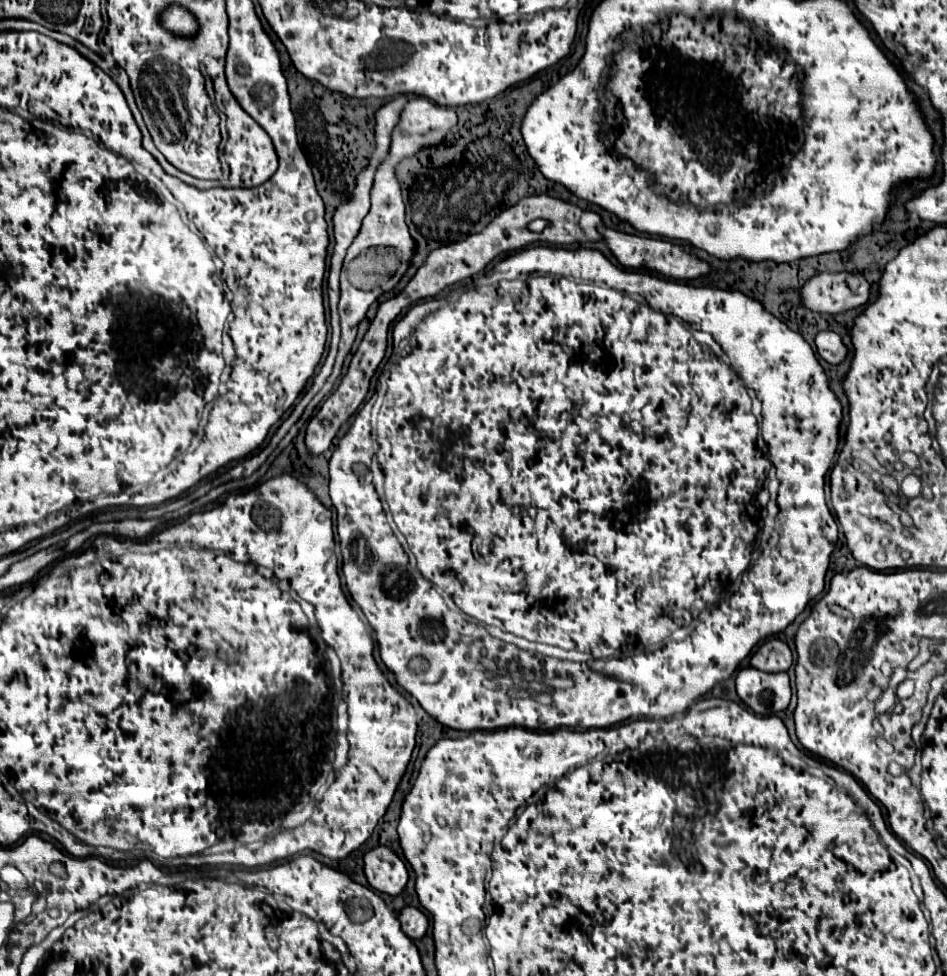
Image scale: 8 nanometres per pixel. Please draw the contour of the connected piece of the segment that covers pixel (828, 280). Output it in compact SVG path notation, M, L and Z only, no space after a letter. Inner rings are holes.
M817 274L799 288L799 298L811 312L839 314L867 304L869 284L863 274Z

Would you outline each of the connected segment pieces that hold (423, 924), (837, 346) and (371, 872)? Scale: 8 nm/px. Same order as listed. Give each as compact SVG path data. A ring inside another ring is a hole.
M405 906L401 912L399 912L399 922L401 922L401 930L411 938L411 940L419 940L425 936L427 932L427 926L429 926L429 920L427 916L413 908L413 906Z
M831 330L819 332L815 336L815 346L817 346L819 356L829 364L841 364L847 356L847 348L845 348L841 336L831 332Z
M377 846L365 854L365 876L373 890L397 896L407 884L405 862L387 846Z

